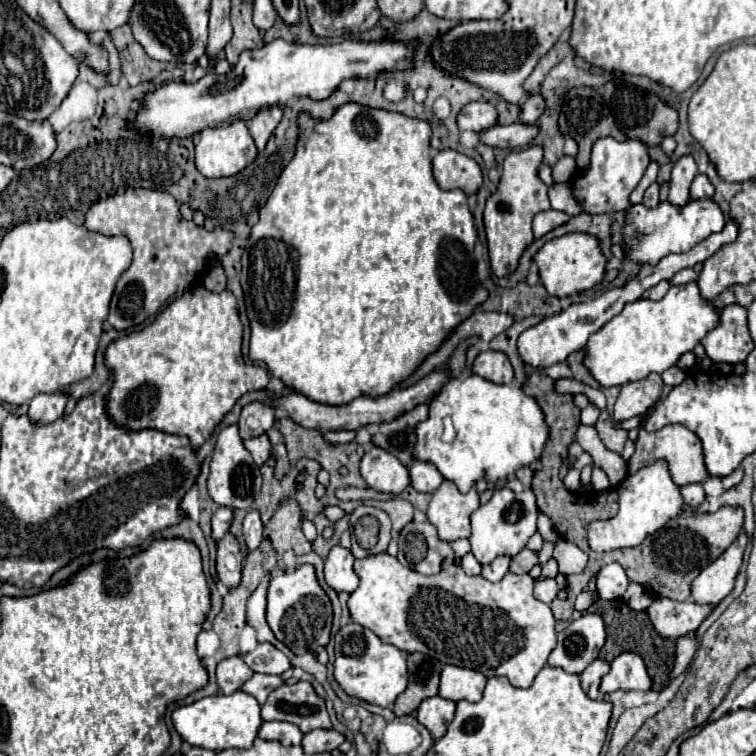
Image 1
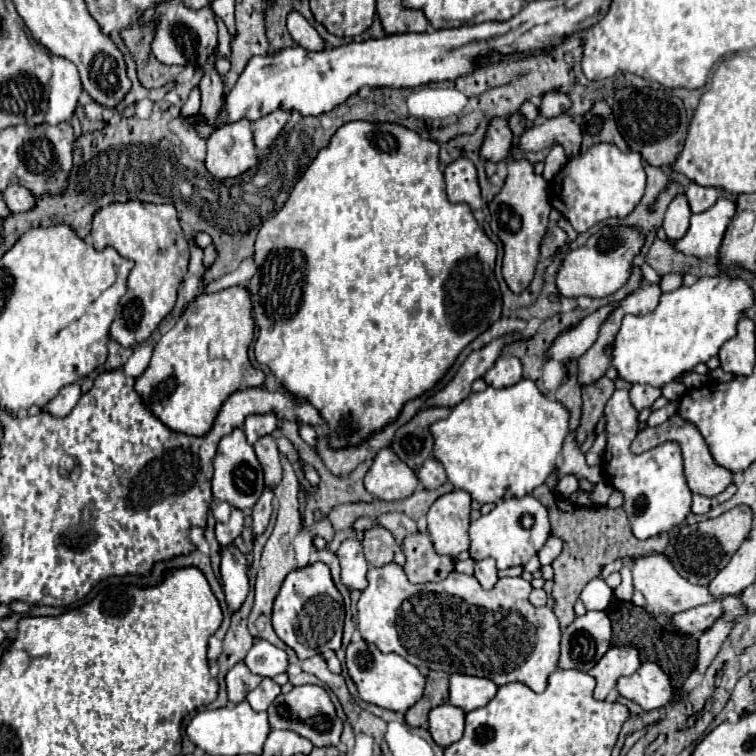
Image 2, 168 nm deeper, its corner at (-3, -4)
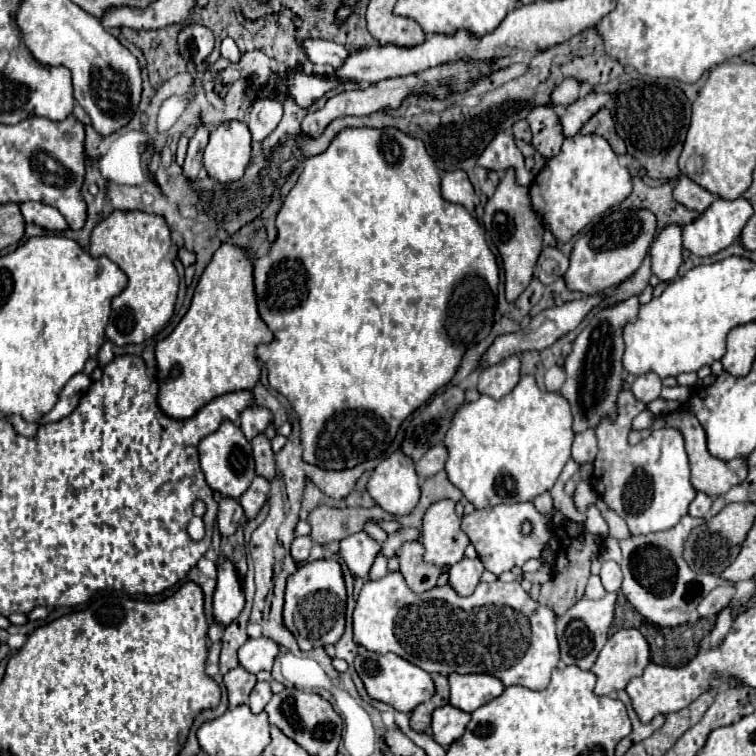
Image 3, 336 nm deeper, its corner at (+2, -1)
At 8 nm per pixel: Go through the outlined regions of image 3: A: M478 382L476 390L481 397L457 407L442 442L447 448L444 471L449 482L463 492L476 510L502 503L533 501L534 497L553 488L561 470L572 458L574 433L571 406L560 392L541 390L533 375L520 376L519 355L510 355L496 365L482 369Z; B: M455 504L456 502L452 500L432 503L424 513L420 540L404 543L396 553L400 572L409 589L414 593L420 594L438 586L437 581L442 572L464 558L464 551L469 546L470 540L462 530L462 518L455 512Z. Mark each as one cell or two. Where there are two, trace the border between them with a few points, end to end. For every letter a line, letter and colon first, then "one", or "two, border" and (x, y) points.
A: two, border (520, 376), (516, 385), (498, 399), (488, 394), (481, 394)
B: two, border (420, 540), (424, 548), (423, 558), (429, 563), (438, 564), (443, 570)

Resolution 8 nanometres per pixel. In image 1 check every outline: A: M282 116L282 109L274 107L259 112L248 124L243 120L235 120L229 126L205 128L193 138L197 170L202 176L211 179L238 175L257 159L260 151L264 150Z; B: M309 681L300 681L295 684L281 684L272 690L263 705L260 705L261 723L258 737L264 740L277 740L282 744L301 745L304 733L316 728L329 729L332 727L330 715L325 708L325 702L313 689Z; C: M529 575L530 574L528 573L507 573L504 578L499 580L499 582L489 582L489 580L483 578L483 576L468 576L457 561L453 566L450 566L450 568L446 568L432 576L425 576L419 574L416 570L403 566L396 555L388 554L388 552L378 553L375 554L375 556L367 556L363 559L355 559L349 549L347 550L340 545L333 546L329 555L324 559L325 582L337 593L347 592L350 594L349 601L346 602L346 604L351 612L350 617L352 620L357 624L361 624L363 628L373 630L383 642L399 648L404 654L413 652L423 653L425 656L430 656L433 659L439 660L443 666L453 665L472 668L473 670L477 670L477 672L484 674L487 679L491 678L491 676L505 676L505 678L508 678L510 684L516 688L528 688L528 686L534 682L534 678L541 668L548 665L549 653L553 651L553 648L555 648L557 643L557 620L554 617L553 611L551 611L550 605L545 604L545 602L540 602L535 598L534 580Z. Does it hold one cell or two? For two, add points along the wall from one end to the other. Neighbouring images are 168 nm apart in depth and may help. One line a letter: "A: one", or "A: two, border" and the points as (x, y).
A: two, border (247, 124), (248, 133), (259, 151)
B: two, border (264, 721), (270, 719), (290, 721), (304, 732)
C: two, border (355, 559), (353, 561), (353, 571), (358, 578), (358, 585), (351, 594)

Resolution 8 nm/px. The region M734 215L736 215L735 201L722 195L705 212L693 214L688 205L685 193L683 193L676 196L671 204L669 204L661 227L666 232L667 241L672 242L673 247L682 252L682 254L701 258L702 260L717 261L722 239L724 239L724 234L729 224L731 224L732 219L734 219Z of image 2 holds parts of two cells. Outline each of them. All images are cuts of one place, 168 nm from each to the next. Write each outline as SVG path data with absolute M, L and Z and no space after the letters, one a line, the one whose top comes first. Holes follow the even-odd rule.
M685 193L676 196L676 198L672 200L666 209L661 226L664 232L666 232L667 241L677 242L685 236L692 213Z
M720 195L705 212L693 214L682 239L672 242L676 250L707 261L717 261L724 234L736 215L736 203Z

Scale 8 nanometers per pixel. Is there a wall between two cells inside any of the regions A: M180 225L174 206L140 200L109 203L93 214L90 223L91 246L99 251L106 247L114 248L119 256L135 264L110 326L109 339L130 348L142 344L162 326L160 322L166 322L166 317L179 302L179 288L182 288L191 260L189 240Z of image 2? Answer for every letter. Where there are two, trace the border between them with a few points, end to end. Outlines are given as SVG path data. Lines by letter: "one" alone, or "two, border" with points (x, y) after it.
A: one

